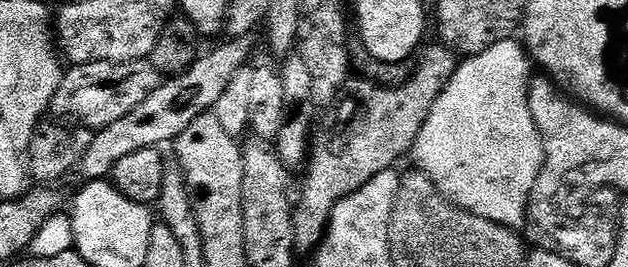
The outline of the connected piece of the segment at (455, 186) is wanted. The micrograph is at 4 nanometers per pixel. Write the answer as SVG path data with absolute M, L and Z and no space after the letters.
M511 39L496 43L488 51L478 53L474 57L467 57L459 64L458 70L452 75L452 79L448 83L448 87L444 87L444 91L440 95L440 99L436 99L436 103L432 107L432 111L428 115L428 119L424 123L424 127L420 131L420 135L416 139L412 150L412 158L419 170L436 185L440 192L444 194L448 200L454 205L460 206L464 211L468 211L472 215L480 215L480 219L492 219L492 223L500 223L509 229L521 230L522 224L525 226L528 221L528 210L530 207L530 196L532 195L532 187L536 183L536 179L542 170L542 164L546 156L544 155L544 147L542 146L542 136L534 122L534 116L530 110L530 83L532 80L532 62L523 46L517 45L517 40Z

